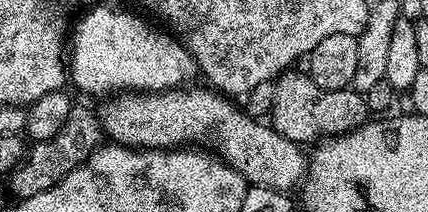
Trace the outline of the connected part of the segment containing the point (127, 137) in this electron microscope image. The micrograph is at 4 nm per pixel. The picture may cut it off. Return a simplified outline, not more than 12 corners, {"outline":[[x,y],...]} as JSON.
{"outline":[[210,86],[119,93],[106,138],[210,149],[252,187],[291,193],[308,156]]}

